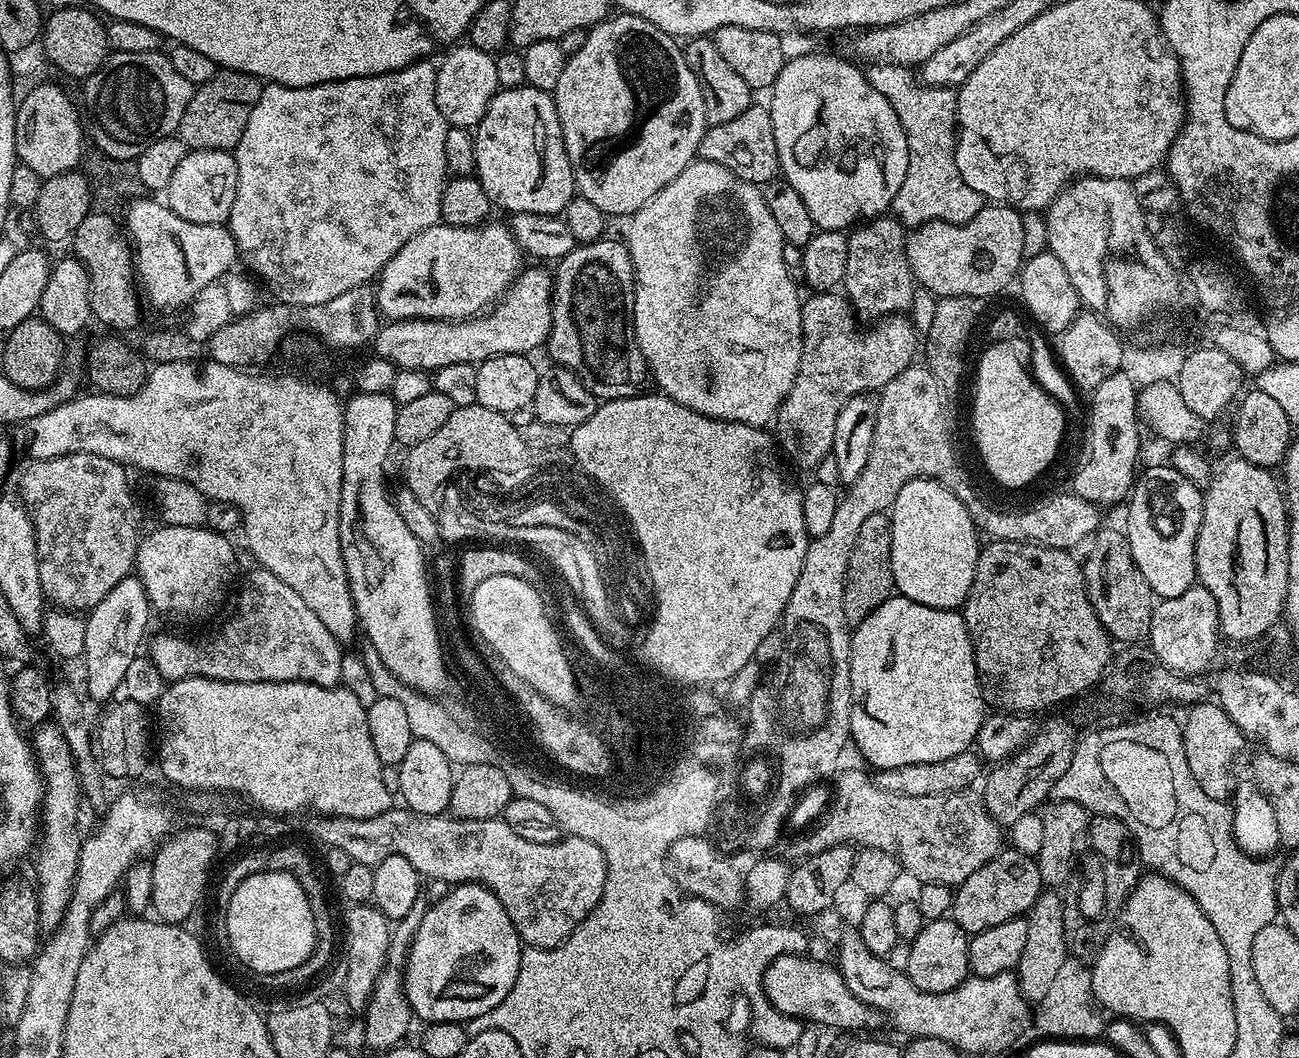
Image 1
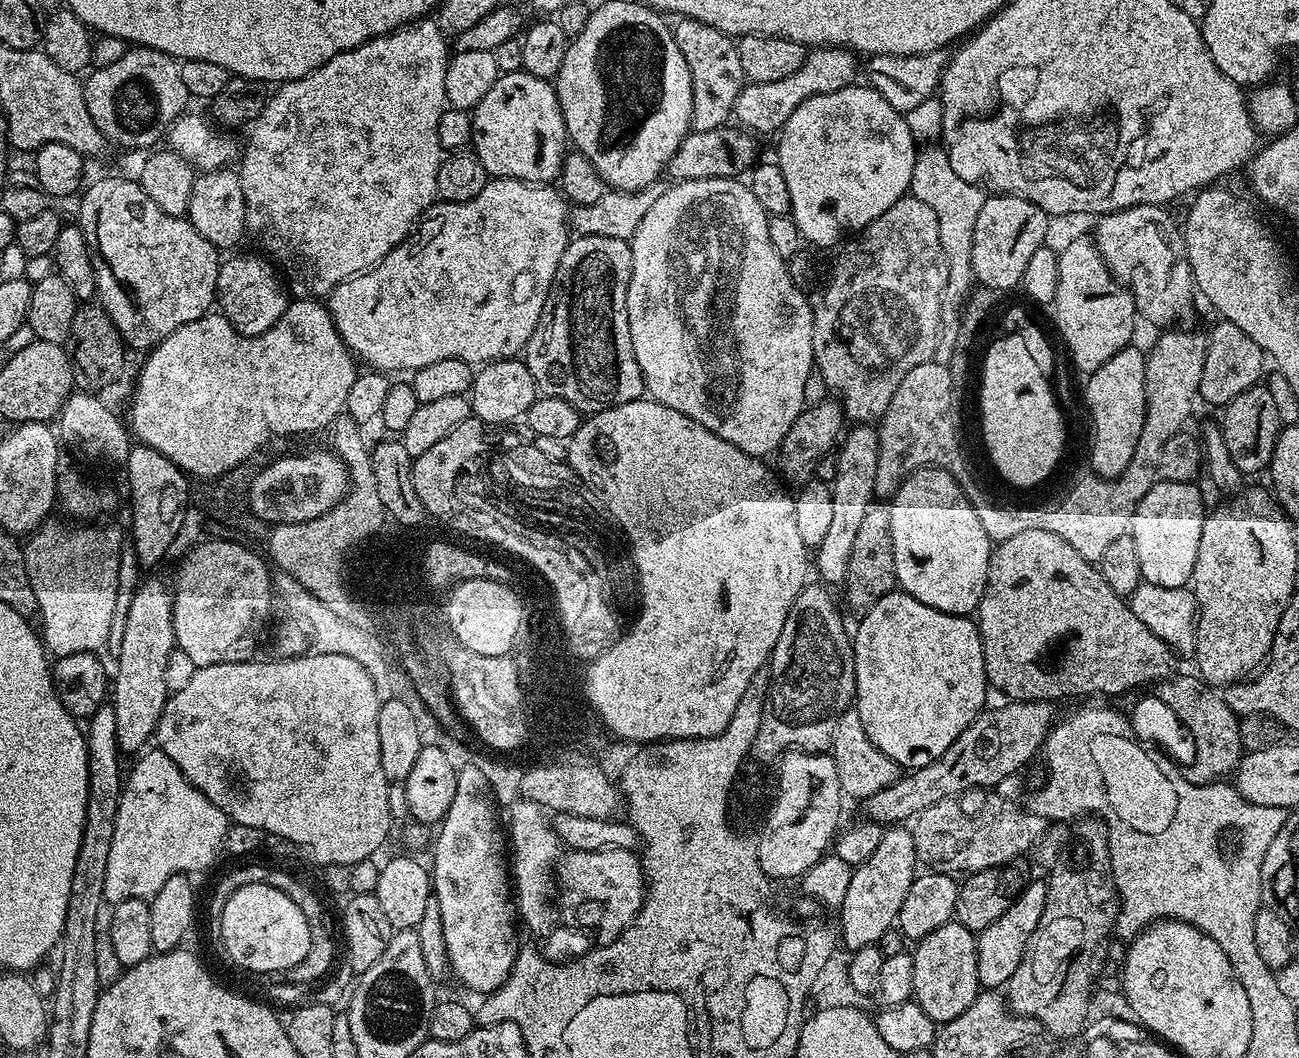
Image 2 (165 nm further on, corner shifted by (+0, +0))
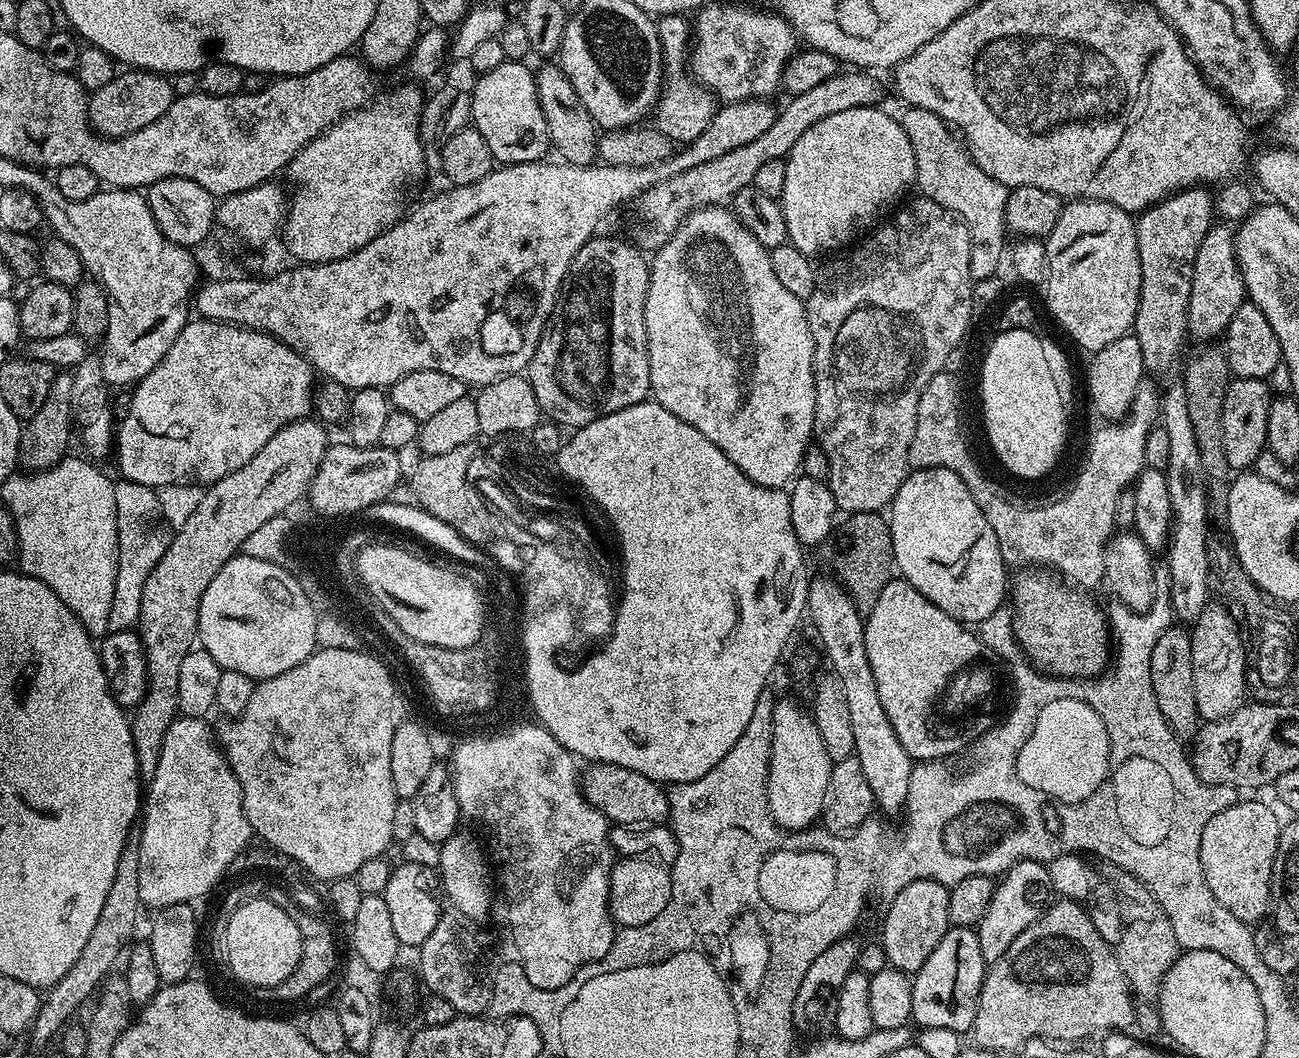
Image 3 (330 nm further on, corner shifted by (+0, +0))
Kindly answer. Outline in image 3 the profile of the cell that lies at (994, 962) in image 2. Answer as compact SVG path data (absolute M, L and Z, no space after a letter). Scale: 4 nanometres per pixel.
M1020 860L1009 872L999 877L994 898L990 898L990 906L986 906L986 914L975 925L978 946L982 946L982 958L985 965L991 966L998 958L1007 956L1010 946L1042 914L1054 903L1054 891L1048 864L1038 860Z

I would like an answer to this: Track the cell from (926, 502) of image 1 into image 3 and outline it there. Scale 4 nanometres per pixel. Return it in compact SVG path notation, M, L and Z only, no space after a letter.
M917 468L909 471L906 479L902 482L902 486L898 490L898 494L892 499L890 505L890 523L892 525L892 541L894 542L894 558L896 559L896 568L899 575L908 581L910 586L914 586L914 590L918 590L918 594L922 594L922 598L926 598L930 602L934 602L934 606L938 606L938 610L942 610L946 614L950 614L950 618L960 621L965 626L977 626L983 620L988 620L1000 608L1000 603L1005 603L1006 593L1010 588L1009 569L1002 558L1002 550L998 546L998 538L994 534L994 530L990 530L990 522L986 522L986 514L982 514L982 510L978 506L978 502L974 502L974 494L970 494L970 490L966 490L966 482L962 482L962 478L958 478L958 474L954 474L945 468Z

